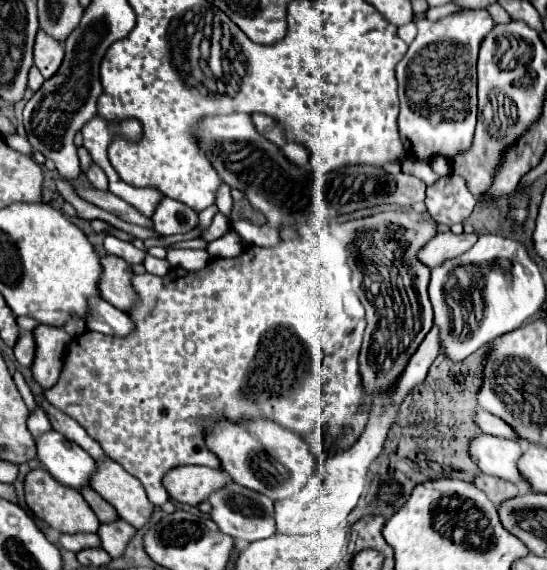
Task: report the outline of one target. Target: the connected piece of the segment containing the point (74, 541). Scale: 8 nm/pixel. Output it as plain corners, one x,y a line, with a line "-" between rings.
62,534
60,542
66,550
70,550
74,554
78,554
80,550
86,550
86,548
100,548
100,536
98,534
74,534
74,536

